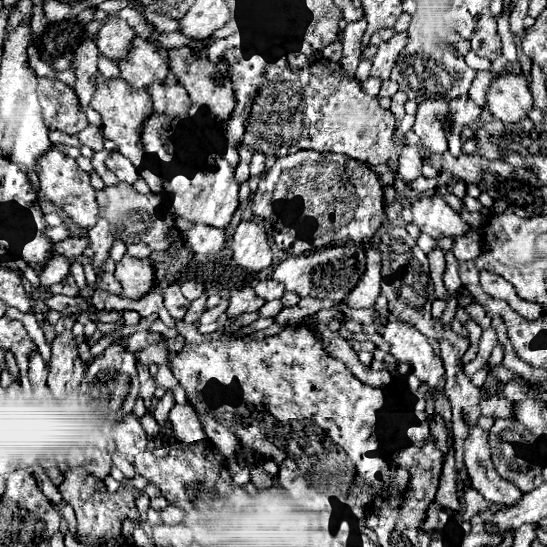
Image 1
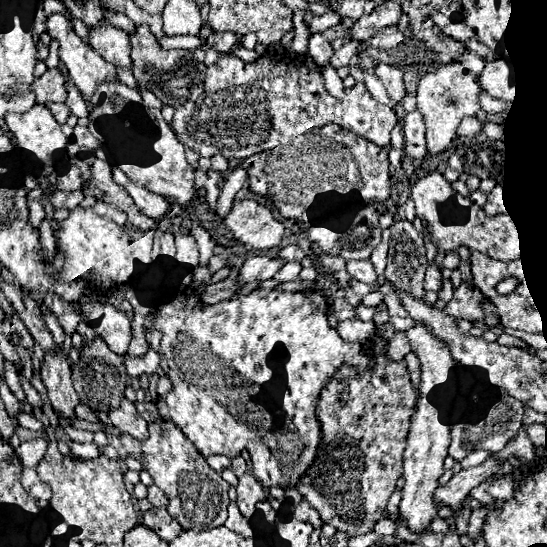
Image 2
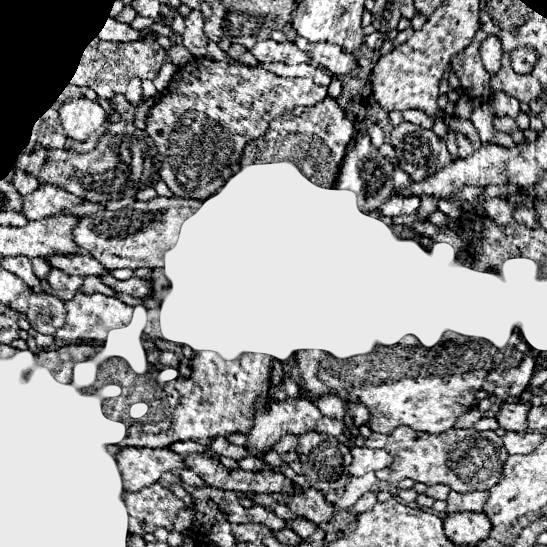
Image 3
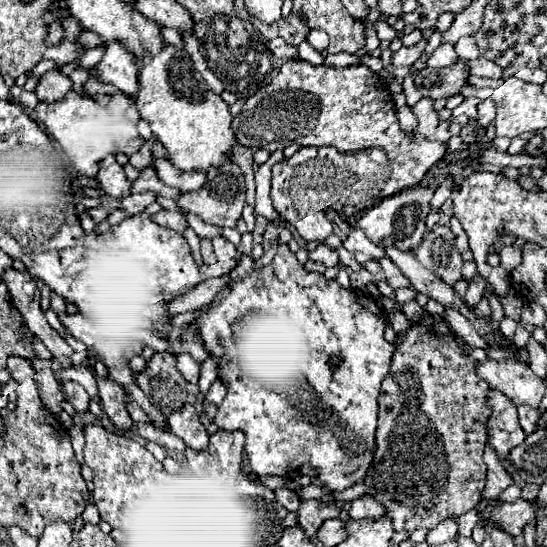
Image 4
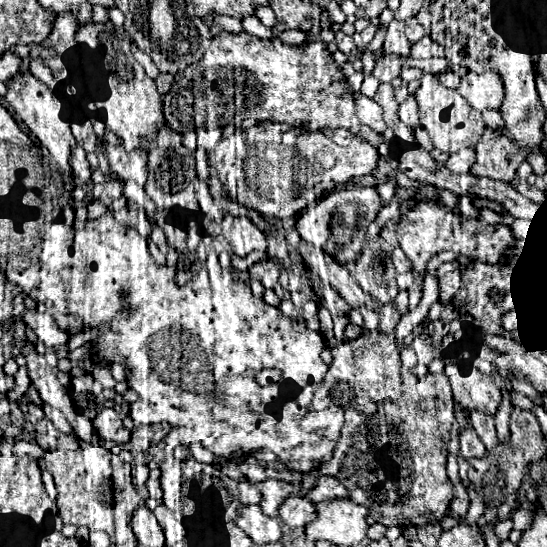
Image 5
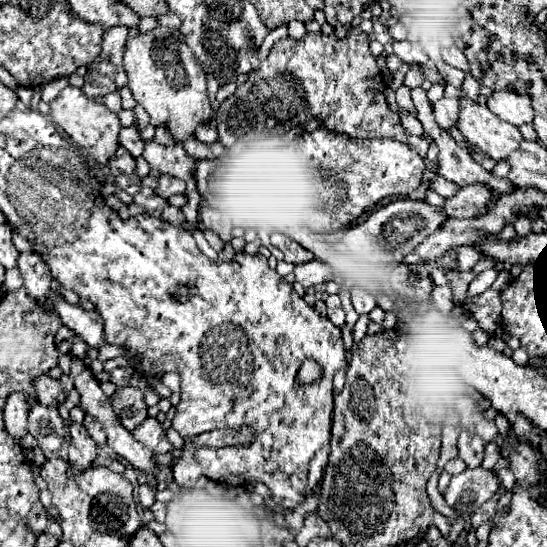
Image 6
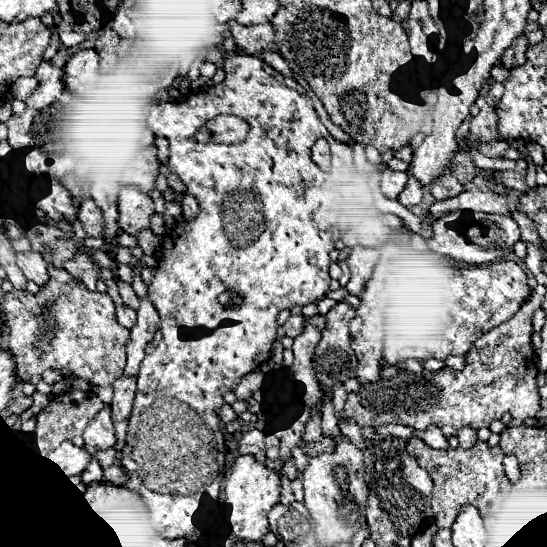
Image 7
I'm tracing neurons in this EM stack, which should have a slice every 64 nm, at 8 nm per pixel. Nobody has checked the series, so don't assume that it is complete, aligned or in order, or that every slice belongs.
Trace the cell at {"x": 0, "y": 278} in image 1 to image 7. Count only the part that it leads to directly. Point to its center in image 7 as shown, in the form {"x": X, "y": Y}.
{"x": 100, "y": 433}

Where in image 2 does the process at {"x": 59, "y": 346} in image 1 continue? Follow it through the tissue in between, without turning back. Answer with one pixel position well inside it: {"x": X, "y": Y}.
{"x": 57, "y": 375}

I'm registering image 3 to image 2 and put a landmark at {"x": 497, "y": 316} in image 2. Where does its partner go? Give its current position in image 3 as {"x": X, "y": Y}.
{"x": 515, "y": 99}

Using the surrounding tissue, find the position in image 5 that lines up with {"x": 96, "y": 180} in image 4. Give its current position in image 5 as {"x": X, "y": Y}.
{"x": 73, "y": 179}

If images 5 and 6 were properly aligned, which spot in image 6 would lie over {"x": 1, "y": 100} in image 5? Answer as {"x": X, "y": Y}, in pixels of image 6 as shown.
{"x": 46, "y": 118}

